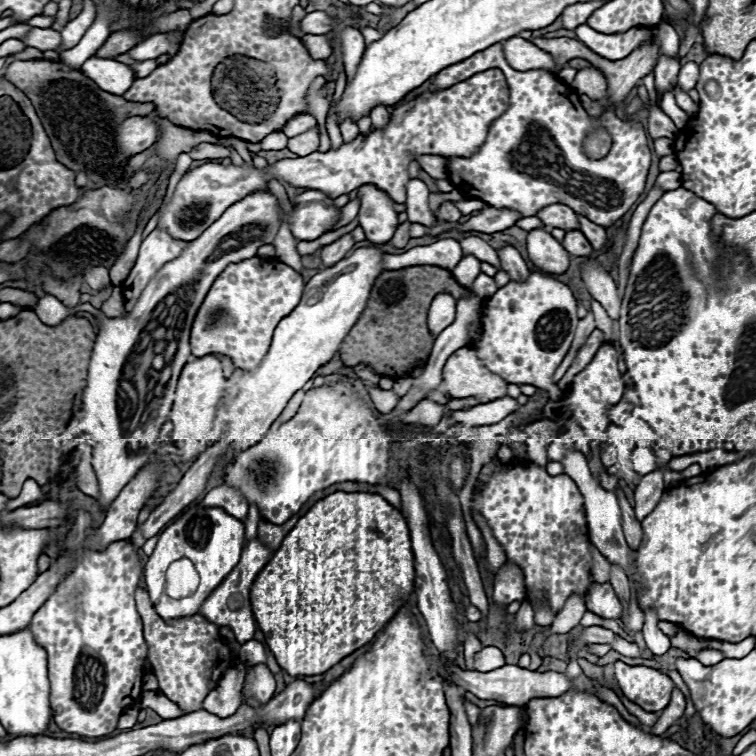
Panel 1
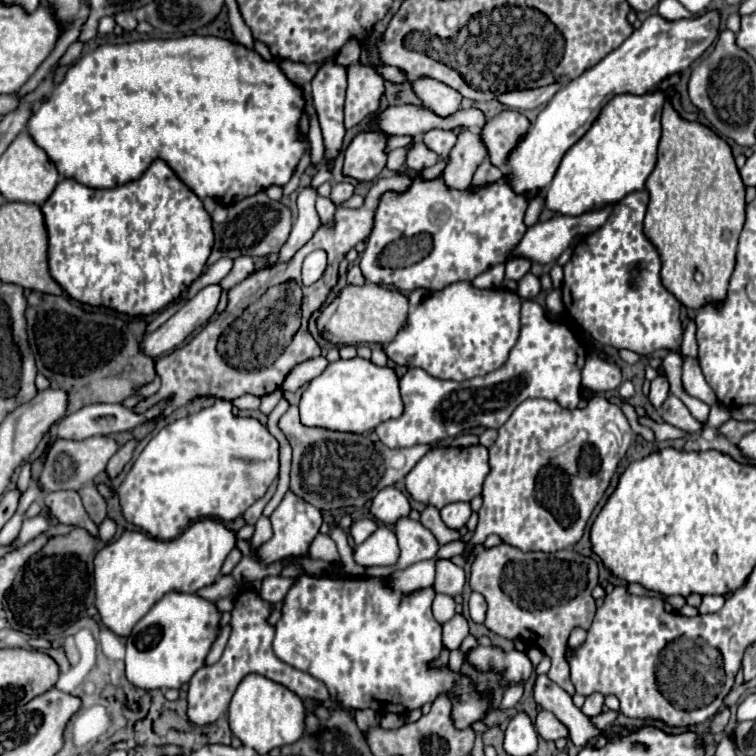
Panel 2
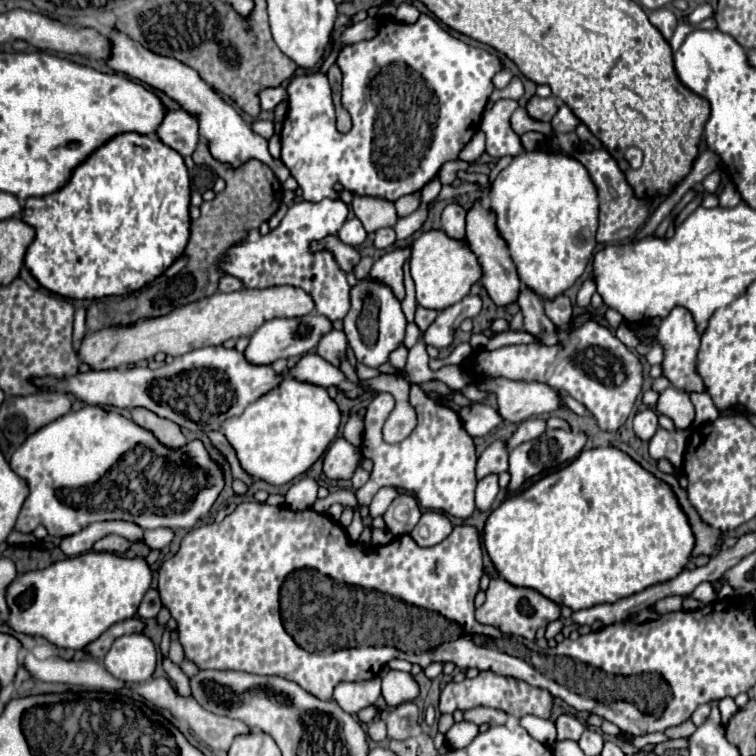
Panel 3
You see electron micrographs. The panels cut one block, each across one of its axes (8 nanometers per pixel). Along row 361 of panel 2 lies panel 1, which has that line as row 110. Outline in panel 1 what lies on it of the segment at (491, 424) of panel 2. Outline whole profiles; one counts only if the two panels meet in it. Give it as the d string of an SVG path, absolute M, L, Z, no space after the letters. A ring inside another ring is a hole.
M500 42L472 54L464 62L444 68L436 74L432 90L464 82L470 74L488 68L500 68L504 72L510 86L510 106L492 122L480 152L470 158L448 158L448 178L452 184L468 198L516 210L522 216L534 216L536 210L544 206L564 202L566 206L572 206L576 214L582 214L604 228L620 220L642 194L650 168L650 148L640 122L624 122L616 118L614 112L606 112L600 120L590 118L582 108L578 94L574 104L574 90L570 86L566 88L556 74L545 70L514 70L506 62ZM596 126L602 126L612 136L610 152L598 160L584 152L584 138L588 138Z

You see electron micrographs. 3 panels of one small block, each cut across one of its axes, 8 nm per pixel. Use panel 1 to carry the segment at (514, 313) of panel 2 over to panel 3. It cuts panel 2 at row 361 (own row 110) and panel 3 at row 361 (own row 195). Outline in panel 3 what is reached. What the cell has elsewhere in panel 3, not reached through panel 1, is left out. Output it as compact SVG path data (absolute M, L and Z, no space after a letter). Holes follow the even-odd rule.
M332 330L320 340L316 354L328 360L330 364L336 364L336 368L340 368L340 358L346 358L346 350L348 350L348 338L344 336L344 332ZM400 344L400 348L396 348L396 352L392 352L392 356L390 356L390 364L396 370L402 370L406 364L406 356L408 356L408 348L404 344Z

